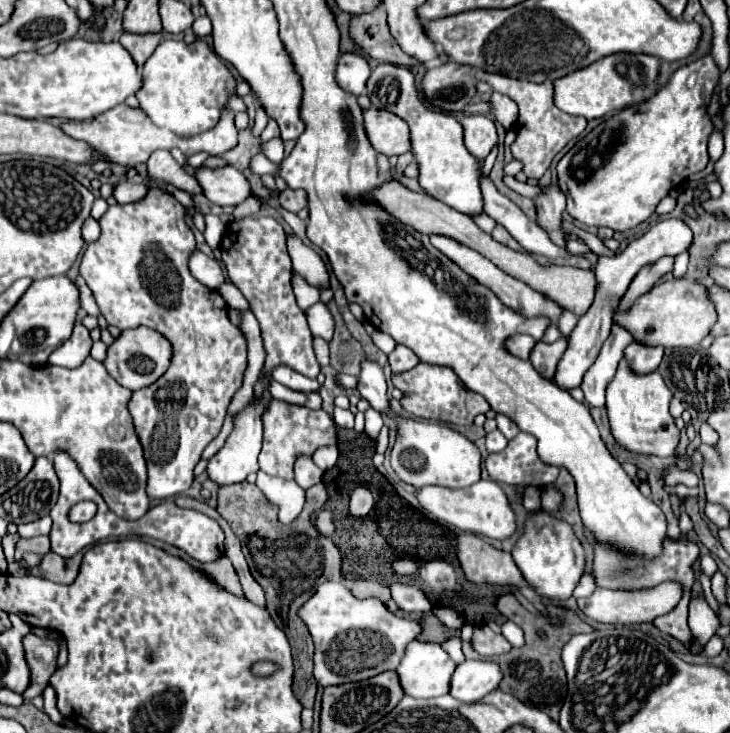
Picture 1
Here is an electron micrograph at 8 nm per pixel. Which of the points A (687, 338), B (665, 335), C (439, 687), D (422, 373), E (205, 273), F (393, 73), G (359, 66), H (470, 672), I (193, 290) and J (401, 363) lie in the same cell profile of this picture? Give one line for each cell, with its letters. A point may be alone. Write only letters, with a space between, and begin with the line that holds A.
A B
C
D
E
F
G
H
I
J

